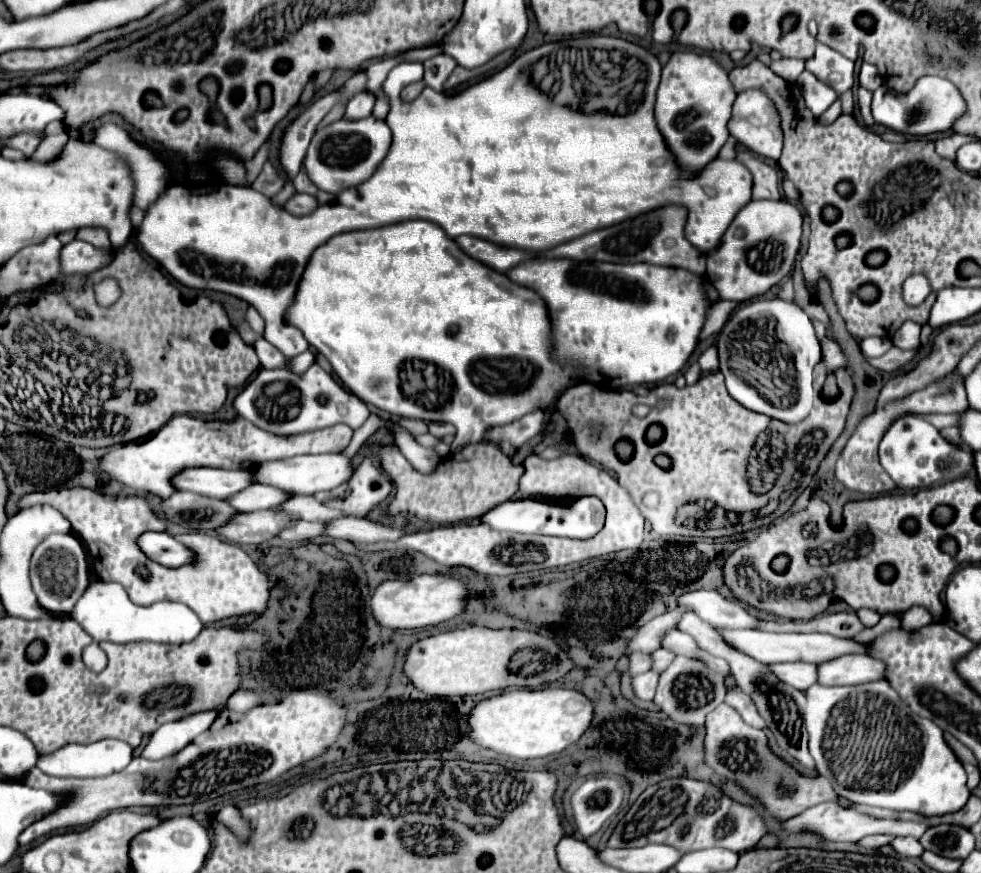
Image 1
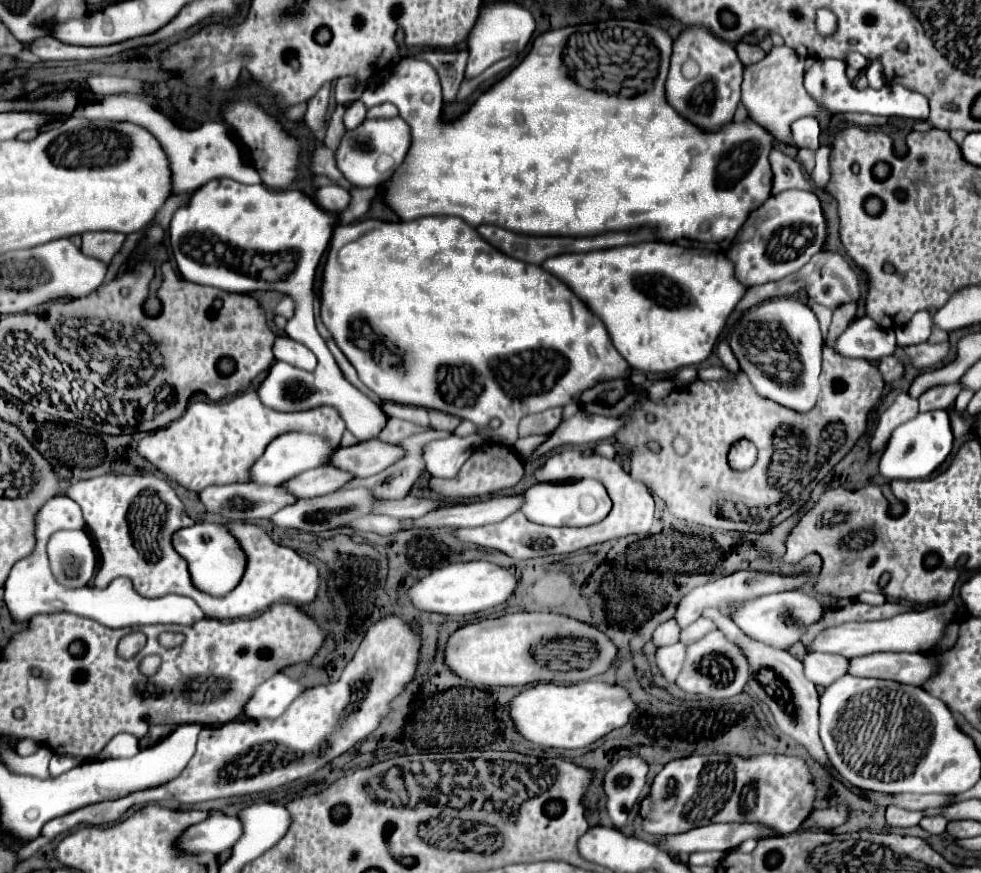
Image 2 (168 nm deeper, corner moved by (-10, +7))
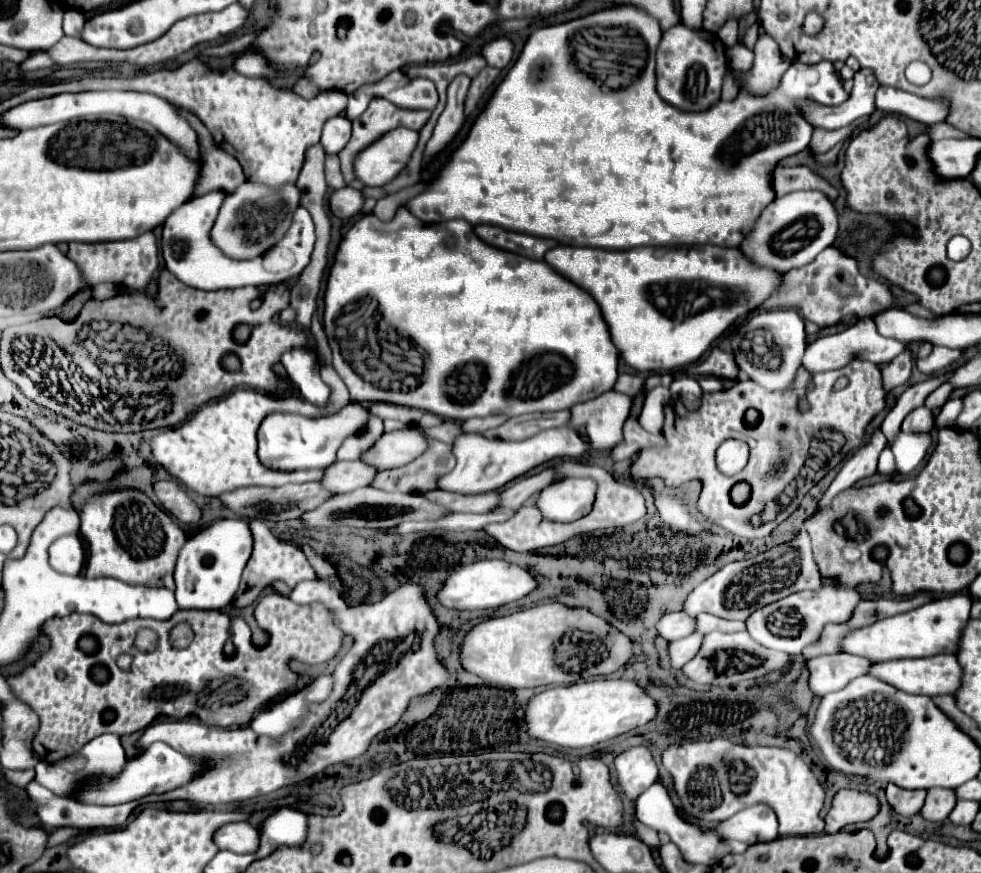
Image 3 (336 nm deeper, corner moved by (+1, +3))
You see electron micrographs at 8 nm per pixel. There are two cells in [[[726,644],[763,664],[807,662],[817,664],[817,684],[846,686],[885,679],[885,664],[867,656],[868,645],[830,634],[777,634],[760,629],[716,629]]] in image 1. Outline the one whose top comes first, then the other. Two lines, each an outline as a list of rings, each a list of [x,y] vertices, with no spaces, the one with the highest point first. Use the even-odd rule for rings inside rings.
[[[716,629],[726,644],[743,652],[750,658],[763,664],[807,662],[826,663],[827,660],[850,654],[867,654],[868,645],[860,644],[854,639],[841,638],[830,634],[777,634],[760,629]]]
[[[867,654],[839,656],[817,664],[817,684],[846,686],[885,679],[885,664]]]

